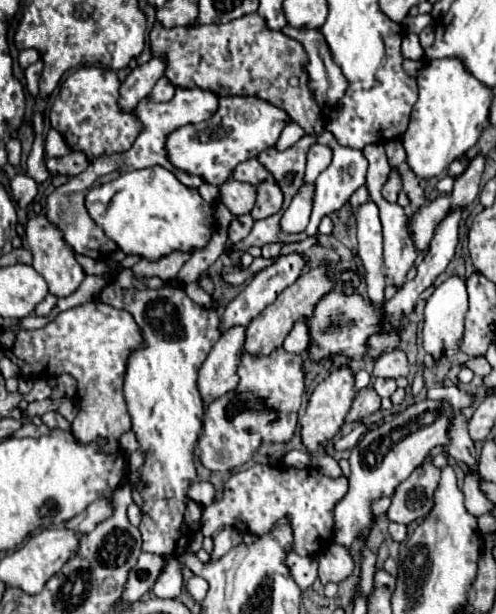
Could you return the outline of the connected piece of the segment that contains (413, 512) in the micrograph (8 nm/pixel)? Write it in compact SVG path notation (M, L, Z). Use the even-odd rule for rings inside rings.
M432 460L420 464L404 482L396 486L392 494L392 504L388 508L388 518L400 524L410 524L414 520L426 518L434 506L434 492L440 482L440 472L442 468L434 466Z

